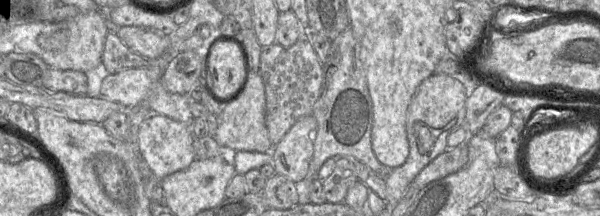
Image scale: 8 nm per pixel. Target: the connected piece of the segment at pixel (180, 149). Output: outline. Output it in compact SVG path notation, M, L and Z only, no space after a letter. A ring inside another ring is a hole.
M151 113L142 122L138 132L140 155L159 180L188 168L196 159L193 149L193 139L194 136L190 126L158 113Z

